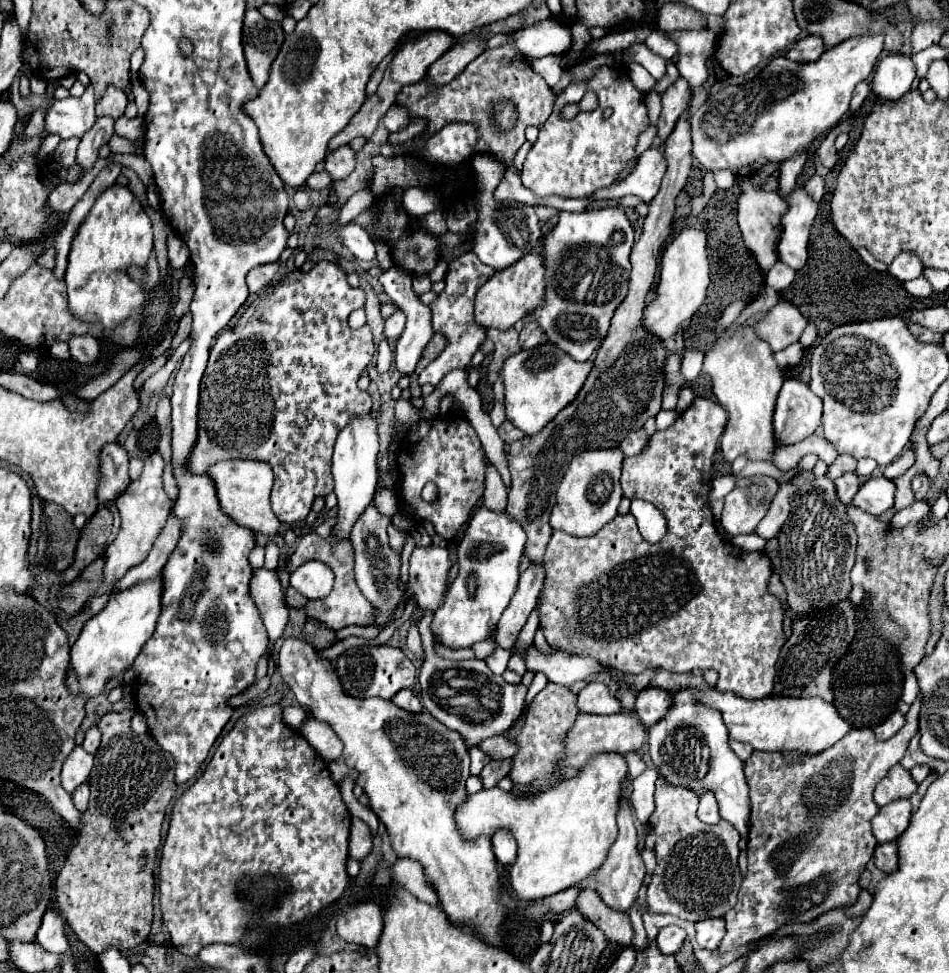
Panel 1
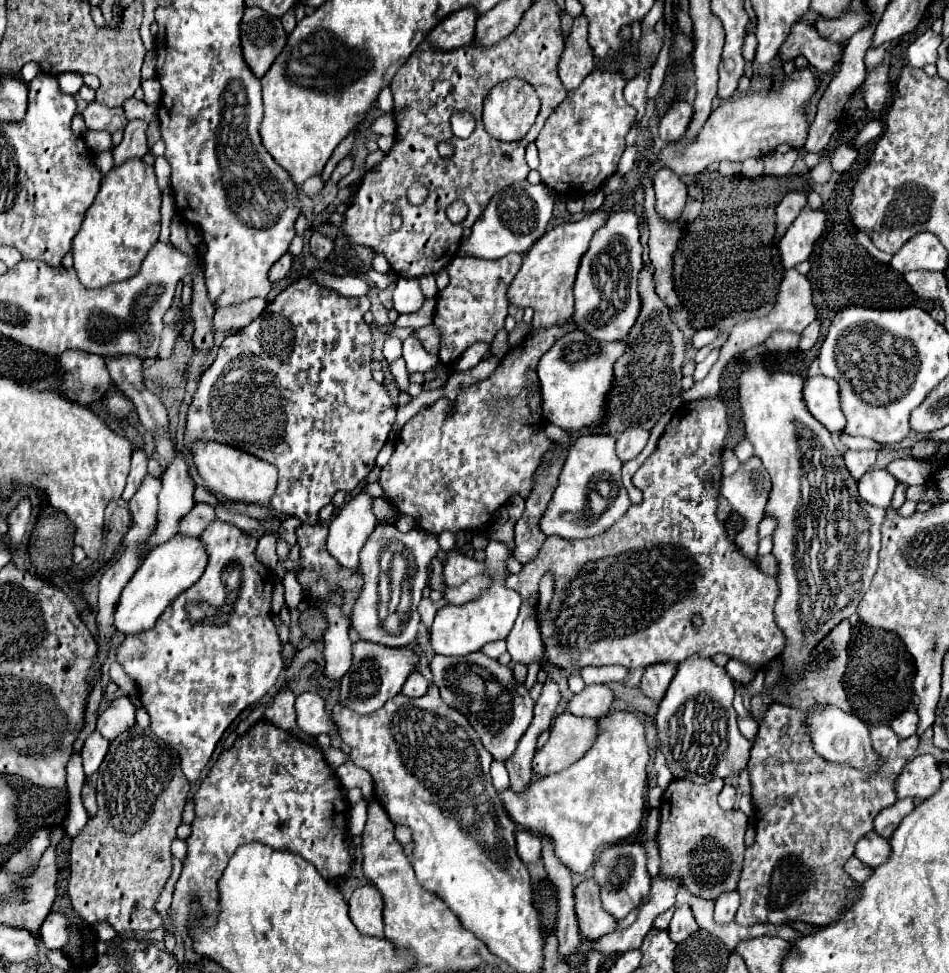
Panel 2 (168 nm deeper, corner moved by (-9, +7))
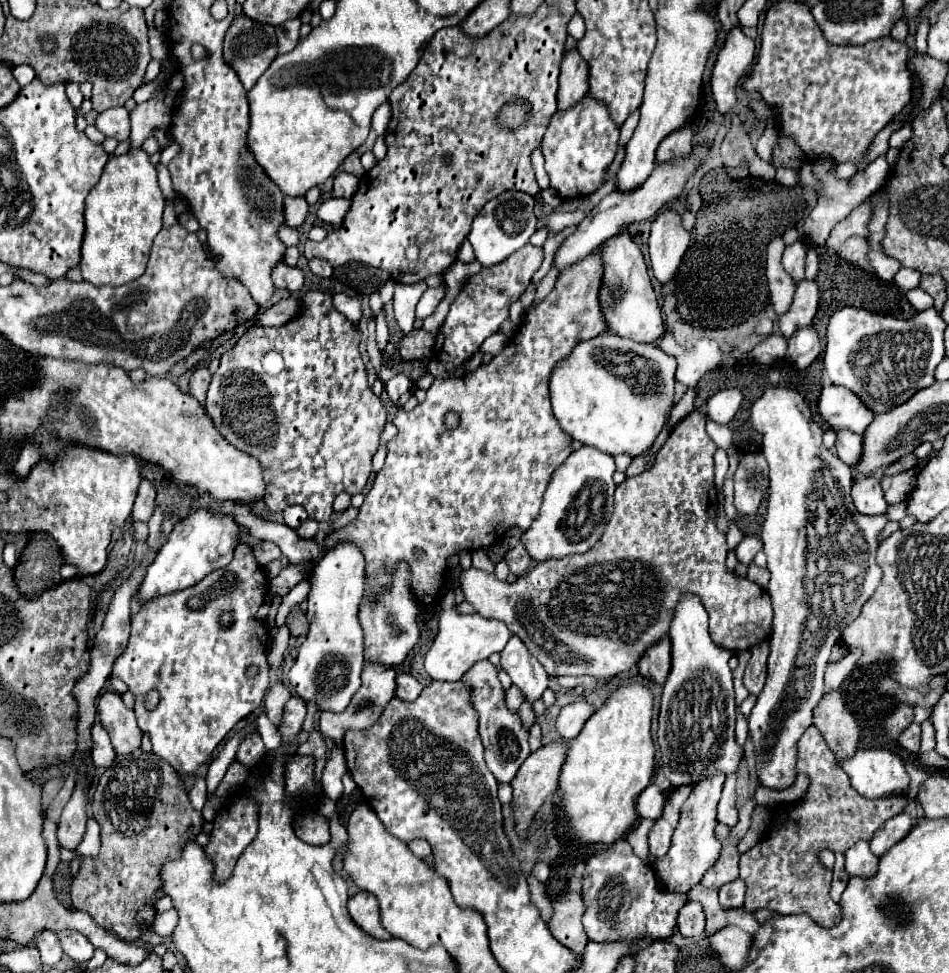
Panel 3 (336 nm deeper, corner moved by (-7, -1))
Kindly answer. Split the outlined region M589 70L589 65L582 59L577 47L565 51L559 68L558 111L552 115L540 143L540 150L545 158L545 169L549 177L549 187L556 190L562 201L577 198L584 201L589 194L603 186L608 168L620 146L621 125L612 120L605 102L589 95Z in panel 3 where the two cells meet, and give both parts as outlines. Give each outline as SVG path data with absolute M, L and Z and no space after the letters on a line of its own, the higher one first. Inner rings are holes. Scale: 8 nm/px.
M577 47L565 51L559 68L558 110L570 109L589 93L589 70Z
M587 93L583 98L581 98L581 101L576 102L574 106L570 106L570 109L566 109L564 111L558 110L557 112L555 112L555 114L552 115L552 118L549 121L542 142L540 143L540 150L542 150L542 155L545 158L545 169L549 177L549 187L556 190L558 196L562 199L562 201L576 200L577 198L584 201L585 198L589 196L589 194L592 194L592 192L596 192L598 188L605 184L604 178L606 178L606 174L608 174L608 168L610 164L612 164L615 158L614 156L616 156L616 150L618 150L618 147L620 146L620 136L621 125L617 124L616 122L614 122L614 120L612 120L612 117L609 114L605 102L599 101L597 100L597 98L591 97L589 93Z

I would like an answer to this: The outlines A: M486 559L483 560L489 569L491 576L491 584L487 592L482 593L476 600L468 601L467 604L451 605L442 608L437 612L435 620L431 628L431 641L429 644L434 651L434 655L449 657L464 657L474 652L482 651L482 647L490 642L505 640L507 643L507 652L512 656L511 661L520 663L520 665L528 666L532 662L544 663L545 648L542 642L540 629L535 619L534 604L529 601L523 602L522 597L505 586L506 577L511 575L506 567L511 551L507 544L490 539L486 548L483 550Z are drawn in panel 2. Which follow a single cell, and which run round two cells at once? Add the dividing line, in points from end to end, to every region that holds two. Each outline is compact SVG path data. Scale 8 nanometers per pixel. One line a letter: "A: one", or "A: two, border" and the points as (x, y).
A: two, border (524, 602), (519, 607), (506, 640)

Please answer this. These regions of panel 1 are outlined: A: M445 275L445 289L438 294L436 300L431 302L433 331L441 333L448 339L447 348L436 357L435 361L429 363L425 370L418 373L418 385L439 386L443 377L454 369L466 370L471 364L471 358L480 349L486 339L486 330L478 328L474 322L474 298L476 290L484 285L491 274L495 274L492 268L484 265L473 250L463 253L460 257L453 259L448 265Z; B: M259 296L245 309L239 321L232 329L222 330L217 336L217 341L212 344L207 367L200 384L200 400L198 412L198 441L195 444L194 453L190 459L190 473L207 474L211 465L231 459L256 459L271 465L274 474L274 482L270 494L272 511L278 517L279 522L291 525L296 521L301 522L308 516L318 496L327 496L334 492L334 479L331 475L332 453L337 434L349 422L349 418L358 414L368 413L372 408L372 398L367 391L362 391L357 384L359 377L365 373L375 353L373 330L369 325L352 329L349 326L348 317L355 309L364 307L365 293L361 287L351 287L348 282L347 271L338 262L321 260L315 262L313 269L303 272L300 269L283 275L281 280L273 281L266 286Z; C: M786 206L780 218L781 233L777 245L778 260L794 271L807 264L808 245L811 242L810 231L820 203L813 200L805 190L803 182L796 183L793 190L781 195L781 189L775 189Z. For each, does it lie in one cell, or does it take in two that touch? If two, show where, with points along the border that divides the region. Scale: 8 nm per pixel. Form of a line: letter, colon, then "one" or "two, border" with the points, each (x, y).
A: one
B: one
C: one

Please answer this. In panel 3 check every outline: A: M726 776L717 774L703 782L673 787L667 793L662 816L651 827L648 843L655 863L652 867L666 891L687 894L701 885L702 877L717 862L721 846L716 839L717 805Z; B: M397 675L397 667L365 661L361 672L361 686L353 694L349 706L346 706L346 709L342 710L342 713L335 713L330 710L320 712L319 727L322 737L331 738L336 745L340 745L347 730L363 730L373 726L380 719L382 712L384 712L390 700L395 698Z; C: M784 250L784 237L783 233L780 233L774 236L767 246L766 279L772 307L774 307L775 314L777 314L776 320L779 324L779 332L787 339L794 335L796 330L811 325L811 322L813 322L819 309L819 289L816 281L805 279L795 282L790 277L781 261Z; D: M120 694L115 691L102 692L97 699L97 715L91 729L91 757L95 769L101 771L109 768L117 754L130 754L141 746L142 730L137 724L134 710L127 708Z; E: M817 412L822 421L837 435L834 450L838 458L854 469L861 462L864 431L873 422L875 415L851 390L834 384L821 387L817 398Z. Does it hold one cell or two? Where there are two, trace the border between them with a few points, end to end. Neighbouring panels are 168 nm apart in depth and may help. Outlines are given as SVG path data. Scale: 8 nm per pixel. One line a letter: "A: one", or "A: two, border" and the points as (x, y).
A: two, border (695, 784), (681, 805), (678, 823), (670, 838), (668, 851), (663, 857), (655, 859)
B: one
C: two, border (795, 282), (789, 307), (777, 315)
D: two, border (96, 720), (106, 731), (111, 746), (117, 753)
E: two, border (835, 432), (840, 429), (847, 429), (862, 435)

